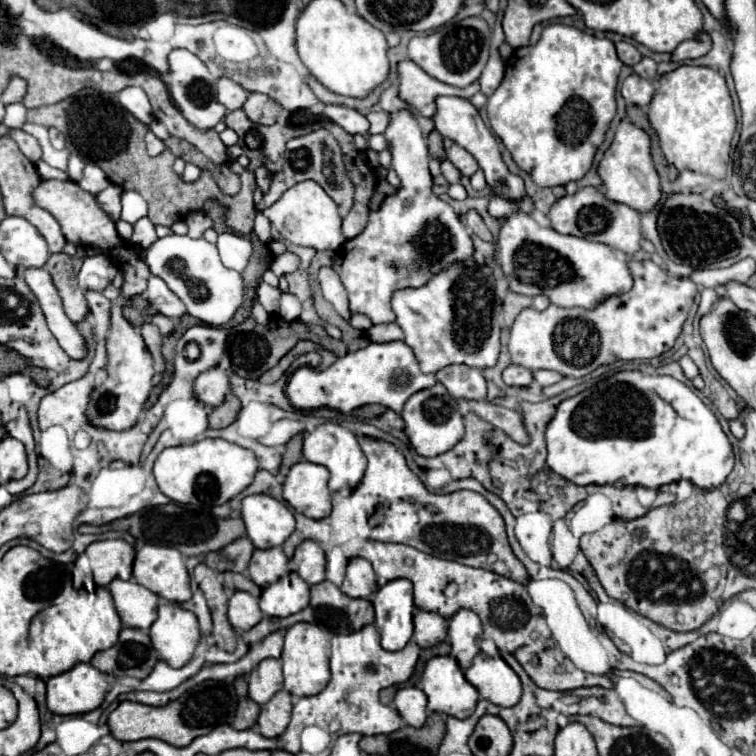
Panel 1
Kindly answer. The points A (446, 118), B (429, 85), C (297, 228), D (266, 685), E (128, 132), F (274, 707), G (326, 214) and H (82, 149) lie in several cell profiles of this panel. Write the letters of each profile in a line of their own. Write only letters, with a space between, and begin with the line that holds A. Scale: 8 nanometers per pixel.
A
B
C G
D
E H
F

